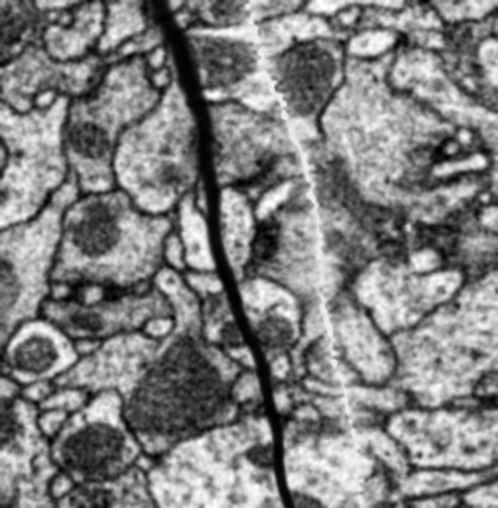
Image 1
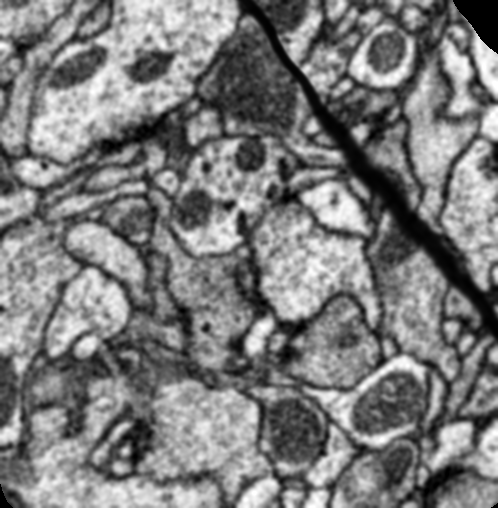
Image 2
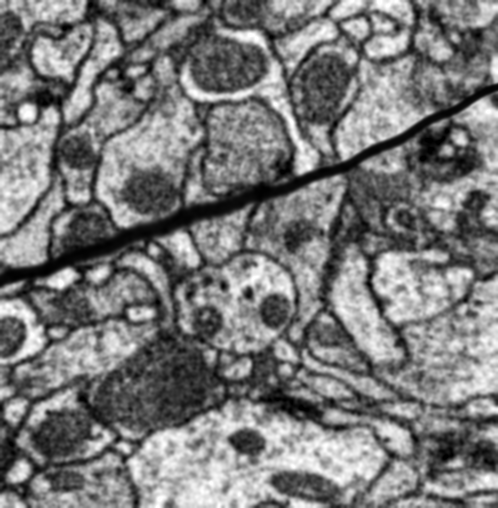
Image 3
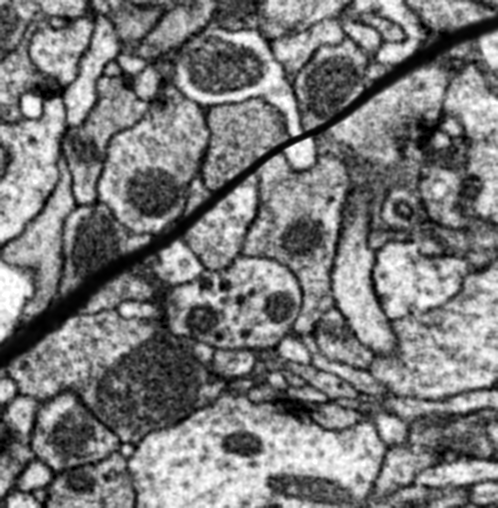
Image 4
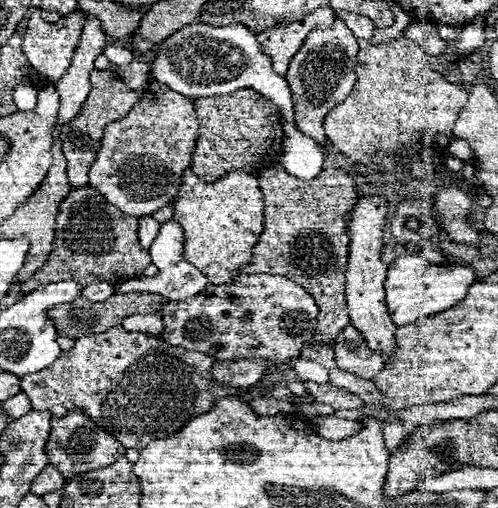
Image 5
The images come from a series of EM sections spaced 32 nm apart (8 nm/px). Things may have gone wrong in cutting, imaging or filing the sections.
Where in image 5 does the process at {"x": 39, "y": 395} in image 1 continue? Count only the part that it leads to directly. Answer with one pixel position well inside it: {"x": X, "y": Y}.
{"x": 8, "y": 385}

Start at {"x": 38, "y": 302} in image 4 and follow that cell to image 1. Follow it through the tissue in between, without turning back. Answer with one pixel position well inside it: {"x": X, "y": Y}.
{"x": 28, "y": 249}

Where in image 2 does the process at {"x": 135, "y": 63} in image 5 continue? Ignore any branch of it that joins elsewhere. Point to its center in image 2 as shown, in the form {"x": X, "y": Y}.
{"x": 450, "y": 330}

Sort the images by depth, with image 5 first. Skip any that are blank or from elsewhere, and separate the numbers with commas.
5, 4, 3, 2, 1

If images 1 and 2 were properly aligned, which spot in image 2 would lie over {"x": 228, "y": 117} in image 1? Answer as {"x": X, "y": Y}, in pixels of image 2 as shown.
{"x": 342, "y": 373}

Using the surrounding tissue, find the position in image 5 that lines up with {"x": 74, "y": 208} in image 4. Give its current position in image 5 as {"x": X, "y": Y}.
{"x": 67, "y": 191}

